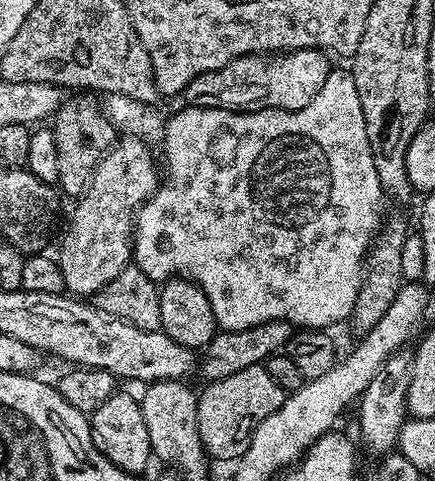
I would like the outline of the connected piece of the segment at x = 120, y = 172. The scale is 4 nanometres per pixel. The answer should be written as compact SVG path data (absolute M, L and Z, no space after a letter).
M124 134L104 155L97 165L86 191L78 196L75 208L71 211L71 220L67 223L67 232L63 235L63 244L59 247L57 258L61 273L65 277L67 291L75 297L94 297L123 272L133 259L133 232L135 217L140 207L155 194L161 183L161 175L155 172L155 159L147 148L146 138Z

